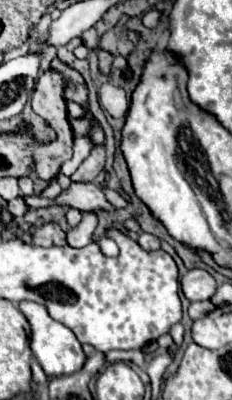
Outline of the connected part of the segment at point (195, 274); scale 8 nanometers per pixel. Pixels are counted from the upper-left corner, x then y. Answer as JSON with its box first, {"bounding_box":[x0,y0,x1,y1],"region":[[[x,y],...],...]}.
{"bounding_box":[182,269,216,301],"region":[[[190,269],[182,277],[182,291],[190,301],[206,301],[216,293],[216,281],[204,269]]]}

